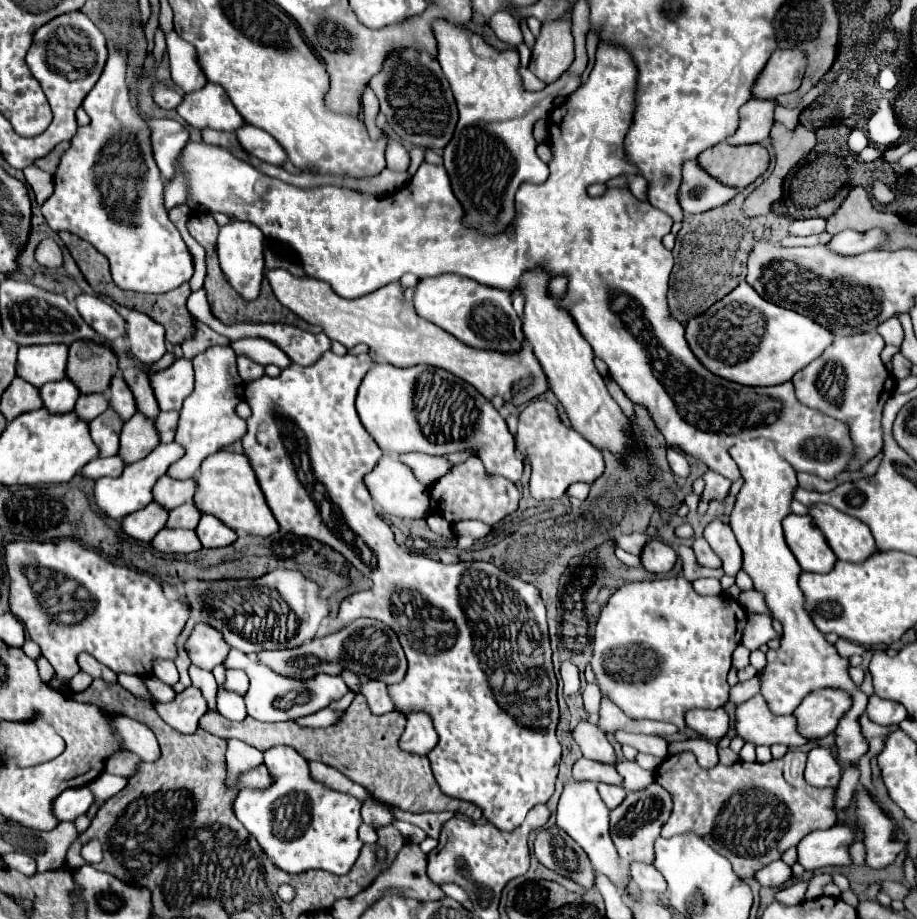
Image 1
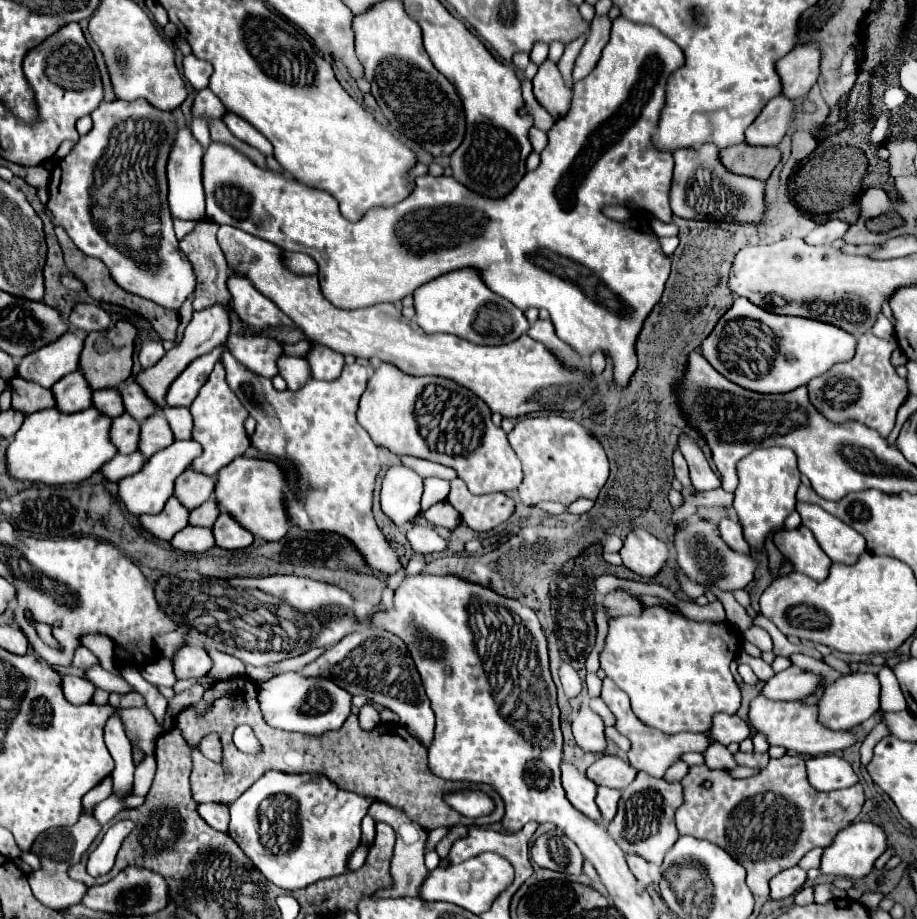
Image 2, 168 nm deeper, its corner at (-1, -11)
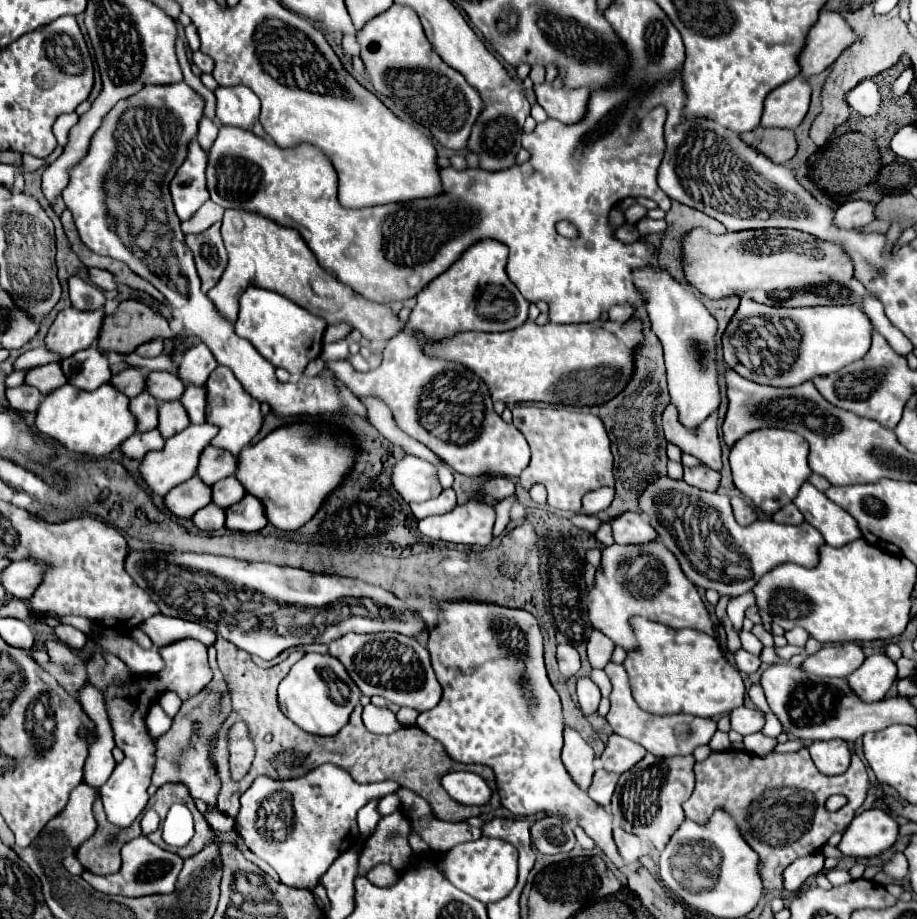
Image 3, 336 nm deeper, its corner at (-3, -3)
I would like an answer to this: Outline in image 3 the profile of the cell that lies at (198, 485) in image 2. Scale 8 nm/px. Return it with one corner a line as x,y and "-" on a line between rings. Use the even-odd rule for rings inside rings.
206,446
206,450
200,456
200,464
196,468
196,476
206,484
212,486
214,482
232,476
236,470
236,456
230,452
218,450
214,446

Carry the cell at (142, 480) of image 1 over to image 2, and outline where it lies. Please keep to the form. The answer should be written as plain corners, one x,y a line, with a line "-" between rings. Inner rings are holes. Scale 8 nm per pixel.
176,440
174,444
170,444
168,448
156,452
148,462
146,466
128,476
128,478
122,478
120,484
118,484
118,496
122,498
122,502
126,504
126,508
132,512
132,514
158,514
166,500
174,494
174,480
192,464
194,458
198,458
202,454
202,446
196,442
196,440

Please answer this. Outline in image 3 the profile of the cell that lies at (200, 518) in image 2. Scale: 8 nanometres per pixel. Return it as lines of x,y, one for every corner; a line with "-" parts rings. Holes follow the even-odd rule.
234,476
222,478
212,486
212,502
214,502
214,506
228,508
234,502
238,502
242,496
244,496
244,490
242,490
242,486
238,486
238,480

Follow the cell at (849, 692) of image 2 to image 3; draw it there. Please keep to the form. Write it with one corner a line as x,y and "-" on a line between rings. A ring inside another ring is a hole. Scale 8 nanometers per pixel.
874,654
864,660
864,664
848,676
850,690
862,702
884,700
890,686
896,682
896,664
886,654

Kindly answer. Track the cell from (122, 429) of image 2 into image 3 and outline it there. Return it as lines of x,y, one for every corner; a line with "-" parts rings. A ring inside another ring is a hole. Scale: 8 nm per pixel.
138,394
138,398
130,400
130,412
136,418
136,430
148,432
158,426
158,402
150,398
150,394

